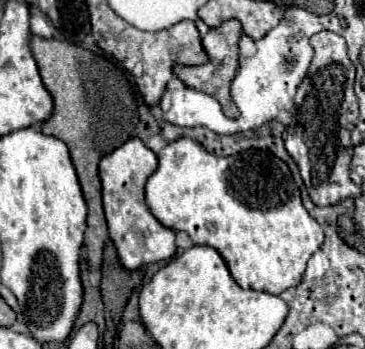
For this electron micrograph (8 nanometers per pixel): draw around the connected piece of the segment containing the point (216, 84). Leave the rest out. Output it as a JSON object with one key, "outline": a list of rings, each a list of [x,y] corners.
{"outline":[[[225,20],[221,26],[217,28],[211,28],[205,36],[203,36],[203,48],[207,50],[209,54],[209,62],[203,64],[203,66],[175,66],[173,72],[175,76],[185,82],[185,86],[193,88],[193,90],[199,90],[199,92],[205,92],[209,96],[215,96],[219,100],[219,104],[223,106],[223,112],[225,116],[229,118],[237,118],[239,112],[237,112],[237,106],[231,102],[229,98],[229,84],[235,76],[235,70],[237,70],[237,58],[239,58],[239,48],[237,48],[237,42],[239,42],[239,36],[241,36],[241,22],[239,20]]]}

